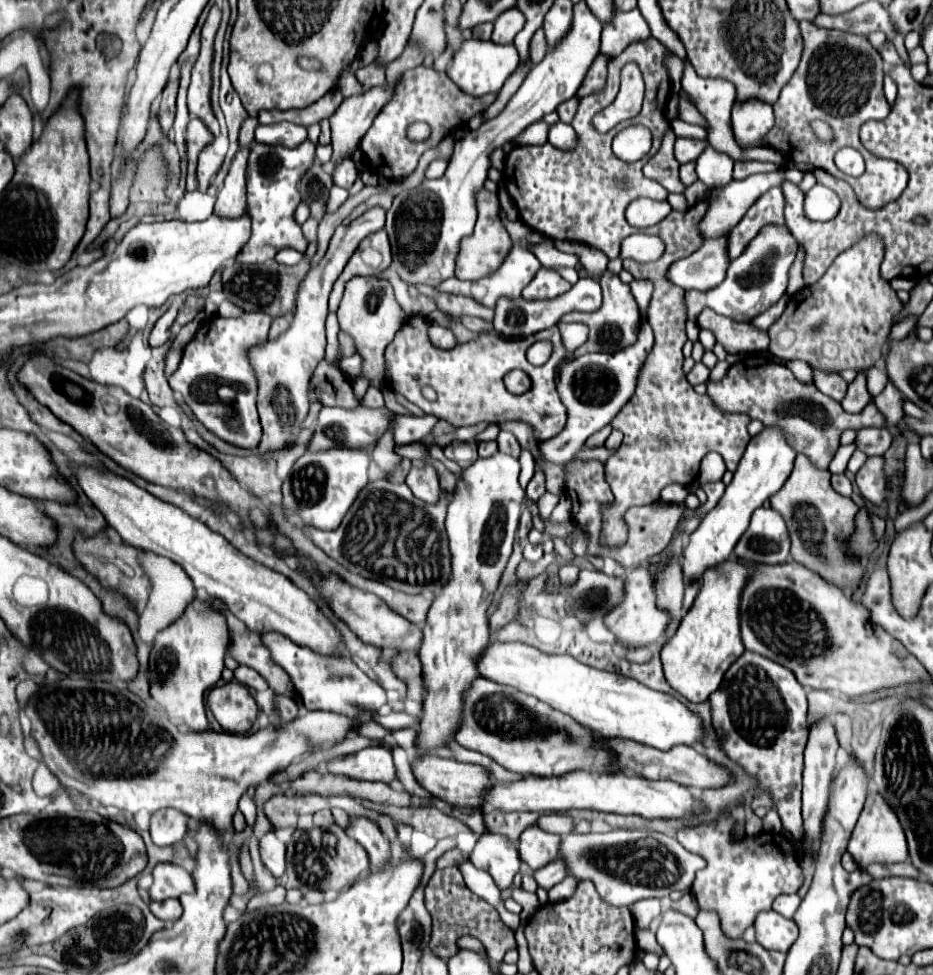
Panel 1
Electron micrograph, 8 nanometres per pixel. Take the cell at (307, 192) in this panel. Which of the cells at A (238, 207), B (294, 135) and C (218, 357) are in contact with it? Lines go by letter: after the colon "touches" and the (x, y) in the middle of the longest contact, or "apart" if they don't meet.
A: apart
B: apart
C: apart

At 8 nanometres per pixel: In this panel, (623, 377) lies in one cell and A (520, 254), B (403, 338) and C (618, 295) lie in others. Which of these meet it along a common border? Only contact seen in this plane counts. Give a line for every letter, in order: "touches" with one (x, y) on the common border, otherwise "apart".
A: apart
B: touches (561, 402)
C: touches (618, 350)

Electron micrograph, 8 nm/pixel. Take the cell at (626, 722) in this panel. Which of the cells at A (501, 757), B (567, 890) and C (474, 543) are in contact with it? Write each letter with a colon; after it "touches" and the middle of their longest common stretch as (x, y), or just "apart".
A: touches (552, 708)
B: apart
C: touches (477, 657)

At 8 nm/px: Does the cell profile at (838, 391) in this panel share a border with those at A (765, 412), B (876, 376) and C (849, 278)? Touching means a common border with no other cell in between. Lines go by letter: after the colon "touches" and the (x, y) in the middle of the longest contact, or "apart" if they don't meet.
A: touches (825, 393)
B: apart
C: touches (826, 372)

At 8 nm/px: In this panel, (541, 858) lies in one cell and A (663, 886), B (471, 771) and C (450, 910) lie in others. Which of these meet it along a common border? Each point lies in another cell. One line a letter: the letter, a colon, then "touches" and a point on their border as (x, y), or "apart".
A: touches (559, 847)
B: apart
C: apart

